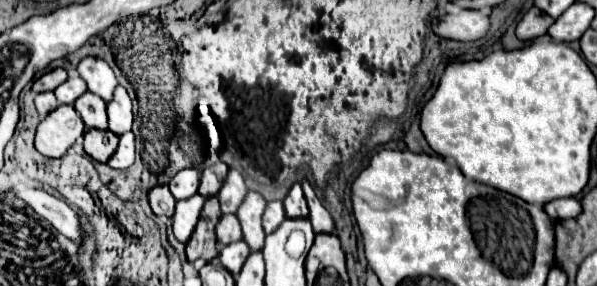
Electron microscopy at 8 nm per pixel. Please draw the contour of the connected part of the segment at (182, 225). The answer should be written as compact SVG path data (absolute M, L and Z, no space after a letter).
M193 194L187 200L177 200L175 204L175 214L171 218L171 226L173 226L173 234L179 242L187 242L191 232L193 232L193 224L197 224L197 216L201 212L201 204L205 202L205 198L201 194Z

